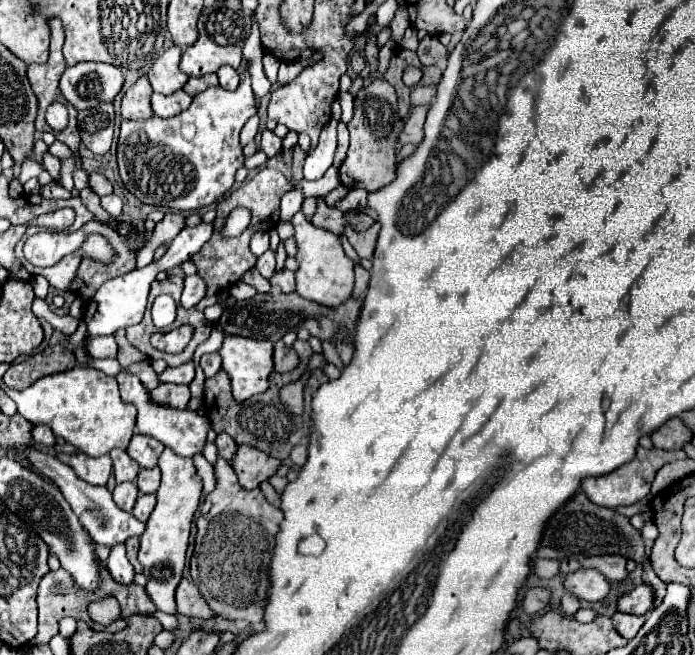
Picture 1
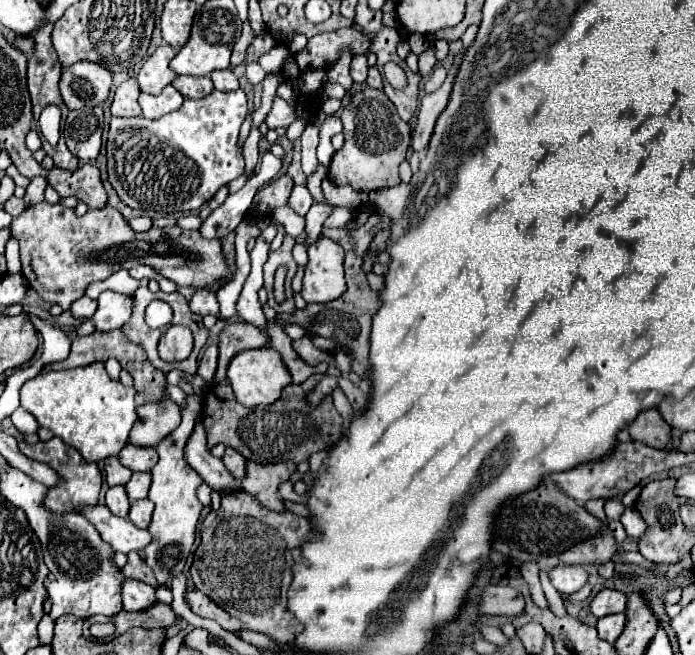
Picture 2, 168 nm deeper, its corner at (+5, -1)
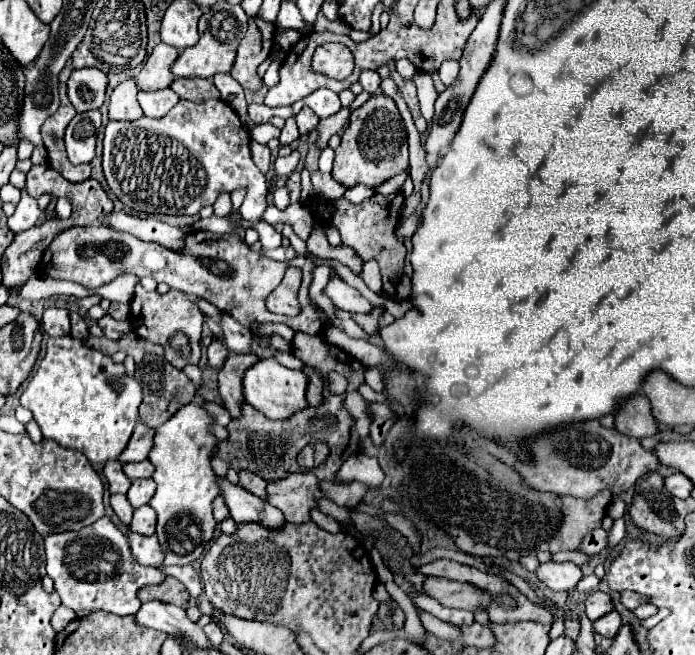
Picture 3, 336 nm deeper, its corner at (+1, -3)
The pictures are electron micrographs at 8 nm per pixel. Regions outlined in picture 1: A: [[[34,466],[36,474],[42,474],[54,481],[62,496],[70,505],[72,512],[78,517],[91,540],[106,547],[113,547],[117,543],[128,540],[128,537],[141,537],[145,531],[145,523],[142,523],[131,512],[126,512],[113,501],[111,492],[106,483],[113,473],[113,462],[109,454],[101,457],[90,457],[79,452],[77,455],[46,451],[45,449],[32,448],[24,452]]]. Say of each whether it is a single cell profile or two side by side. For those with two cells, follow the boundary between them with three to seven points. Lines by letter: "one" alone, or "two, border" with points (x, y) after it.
A: two, border (55, 455), (82, 479), (92, 484), (103, 484), (105, 486)

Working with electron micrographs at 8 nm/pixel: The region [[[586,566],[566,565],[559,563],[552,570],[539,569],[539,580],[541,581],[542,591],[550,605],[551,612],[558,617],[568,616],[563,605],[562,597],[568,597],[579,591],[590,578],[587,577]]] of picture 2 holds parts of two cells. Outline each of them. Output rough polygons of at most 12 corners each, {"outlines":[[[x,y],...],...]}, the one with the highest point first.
{"outlines":[[[559,563],[548,578],[568,597],[590,581],[584,565]],[[539,569],[542,591],[551,612],[558,617],[568,616],[562,594],[551,585],[548,570]]]}

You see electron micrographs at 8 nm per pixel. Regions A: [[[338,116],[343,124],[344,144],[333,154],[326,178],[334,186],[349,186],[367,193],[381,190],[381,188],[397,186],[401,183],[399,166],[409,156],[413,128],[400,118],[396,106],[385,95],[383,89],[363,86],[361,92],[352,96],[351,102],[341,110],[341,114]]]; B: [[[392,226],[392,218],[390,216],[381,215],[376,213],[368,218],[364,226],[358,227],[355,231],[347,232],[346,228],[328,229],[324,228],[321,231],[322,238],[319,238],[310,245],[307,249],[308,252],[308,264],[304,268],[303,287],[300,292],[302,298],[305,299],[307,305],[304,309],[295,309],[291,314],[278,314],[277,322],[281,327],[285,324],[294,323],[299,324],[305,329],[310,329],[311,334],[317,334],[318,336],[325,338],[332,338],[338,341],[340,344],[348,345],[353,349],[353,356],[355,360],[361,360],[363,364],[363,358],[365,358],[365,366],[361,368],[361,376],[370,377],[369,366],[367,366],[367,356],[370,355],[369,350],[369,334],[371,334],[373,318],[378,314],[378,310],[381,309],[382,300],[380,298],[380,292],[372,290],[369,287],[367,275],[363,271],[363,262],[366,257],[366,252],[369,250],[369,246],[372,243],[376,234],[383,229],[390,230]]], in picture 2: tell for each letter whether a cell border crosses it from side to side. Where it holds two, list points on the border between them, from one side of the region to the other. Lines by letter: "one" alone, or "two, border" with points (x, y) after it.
A: one
B: two, border (323, 237), (334, 241), (343, 251), (346, 288), (331, 301), (307, 303)

